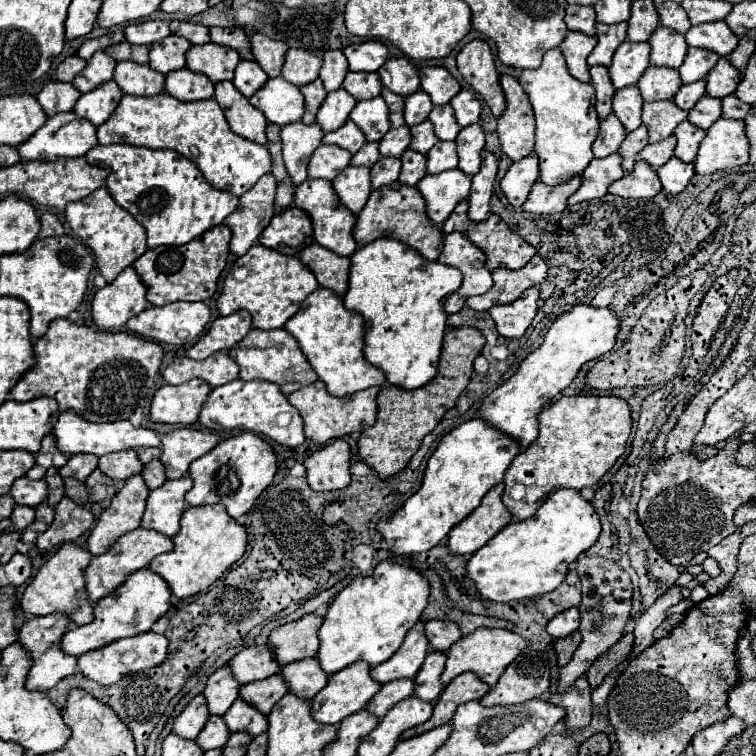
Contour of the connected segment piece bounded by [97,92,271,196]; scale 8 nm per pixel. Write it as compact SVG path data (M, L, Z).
M167 92L157 96L125 96L115 114L97 128L99 144L135 144L145 148L171 148L197 164L209 184L235 196L245 194L267 172L271 172L271 154L265 146L255 144L231 132L221 106L211 100L181 102Z

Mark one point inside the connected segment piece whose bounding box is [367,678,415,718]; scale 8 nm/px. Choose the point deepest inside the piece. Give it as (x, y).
(392, 692)

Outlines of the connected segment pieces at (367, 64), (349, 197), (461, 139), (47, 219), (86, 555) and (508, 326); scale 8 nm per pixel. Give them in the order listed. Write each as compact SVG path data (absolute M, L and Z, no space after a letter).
M377 40L351 44L343 50L351 72L377 72L387 60L387 46Z
M347 166L335 180L333 188L341 202L353 212L359 214L363 210L369 194L371 194L371 176L365 166Z
M469 124L457 136L457 152L459 152L459 170L473 176L481 168L481 150L485 146L485 134L479 124Z
M45 212L41 216L41 232L39 232L39 238L61 236L61 234L63 234L63 224L59 222L59 218L53 212Z
M63 544L37 572L37 576L31 580L27 586L23 598L21 598L21 608L27 614L33 616L49 616L55 612L63 612L71 616L75 624L87 624L93 620L93 602L87 598L85 590L85 568L91 562L91 552L77 546L77 544Z
M529 288L515 302L493 306L489 314L497 326L497 332L503 338L513 338L513 340L521 338L539 310L537 300L539 300L539 290Z

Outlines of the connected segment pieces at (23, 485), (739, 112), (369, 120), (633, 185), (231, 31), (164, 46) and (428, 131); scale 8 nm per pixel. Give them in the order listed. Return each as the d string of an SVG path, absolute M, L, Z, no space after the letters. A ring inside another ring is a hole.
M19 478L15 480L15 484L11 486L9 492L17 504L27 504L27 506L39 506L45 498L47 498L47 482L45 480L29 480L29 478Z
M735 94L723 98L723 116L725 118L733 118L733 120L739 120L739 118L745 118L747 112L749 112L749 104L741 102Z
M381 96L357 102L357 106L351 112L351 120L363 130L367 142L379 142L391 128L389 108Z
M643 160L635 164L635 170L631 174L623 176L621 180L609 186L609 194L623 198L653 198L659 192L661 192L661 182L655 170Z
M229 26L229 28L211 28L211 42L229 46L241 54L243 60L253 60L251 54L251 44L247 40L247 34L239 26Z
M167 36L151 46L149 54L149 64L161 74L185 68L185 52L191 48L191 42L183 36Z
M425 120L425 122L411 128L411 144L409 144L411 150L427 154L437 142L439 142L439 138L435 136L433 124L429 120Z

